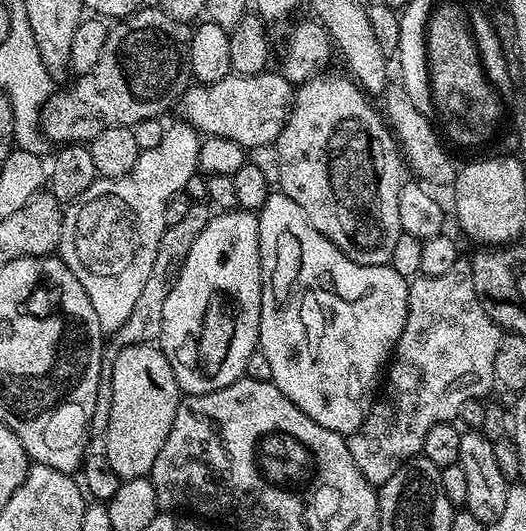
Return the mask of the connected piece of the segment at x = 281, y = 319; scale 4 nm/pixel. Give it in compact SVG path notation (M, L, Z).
M270 192L267 203L263 203L263 207L257 213L257 222L259 223L259 255L261 256L261 322L256 340L259 342L263 355L267 355L267 360L271 362L272 382L279 387L279 391L283 391L283 395L287 395L287 399L295 403L295 407L299 407L299 411L311 415L311 419L315 419L319 427L327 427L327 431L335 431L342 435L353 433L373 410L373 403L379 396L379 378L392 358L399 335L403 335L409 306L409 281L401 277L399 271L395 271L390 264L360 265L347 255L343 255L343 251L335 247L335 243L331 243L323 234L315 231L311 219L303 215L303 207L299 207L299 203L295 203L295 199L291 199L286 193Z

